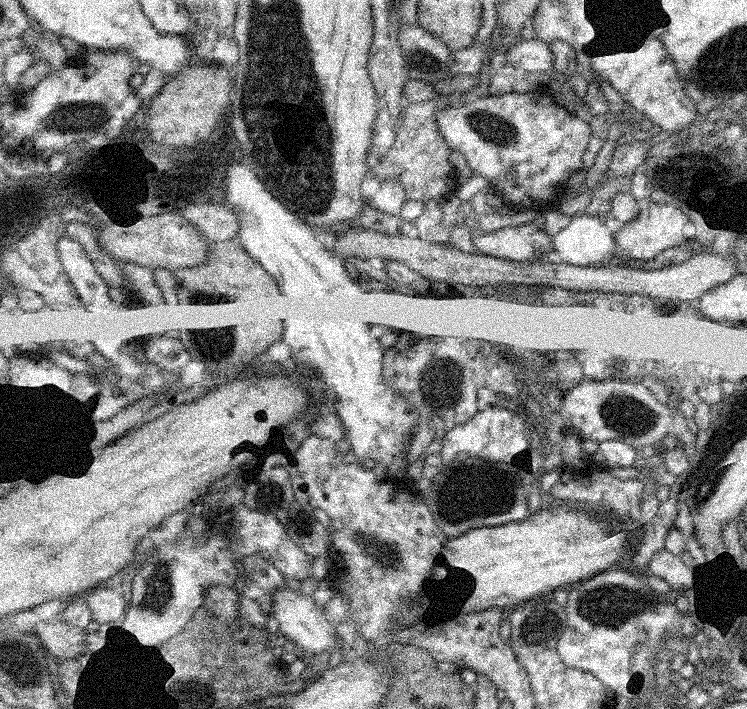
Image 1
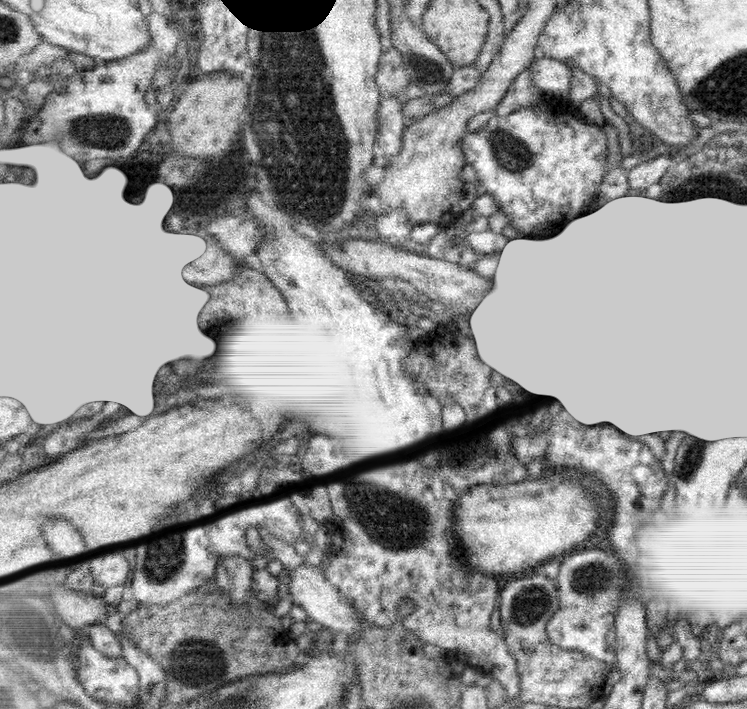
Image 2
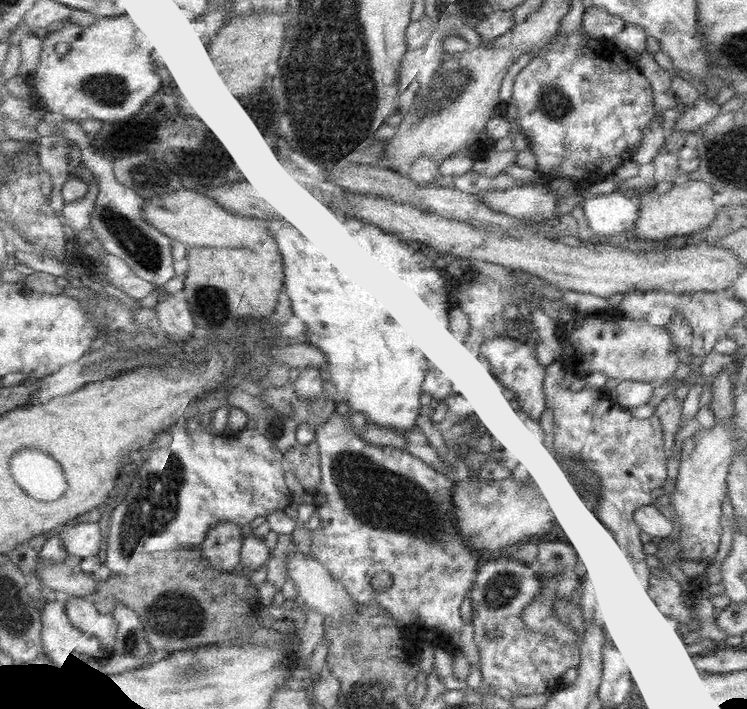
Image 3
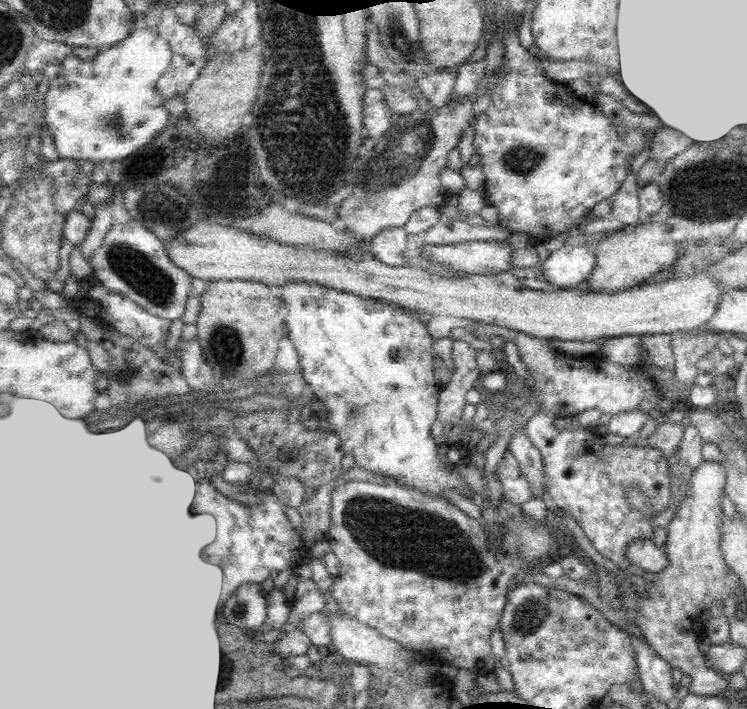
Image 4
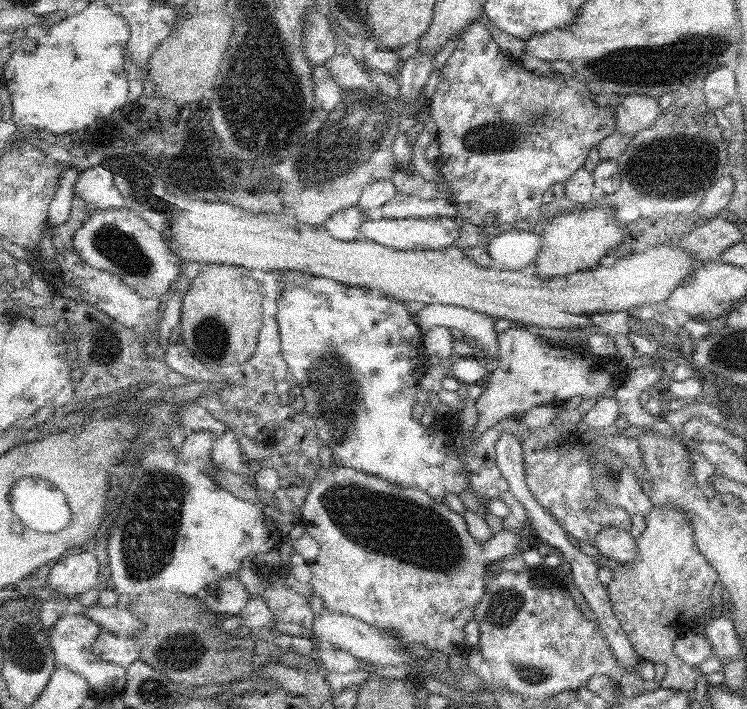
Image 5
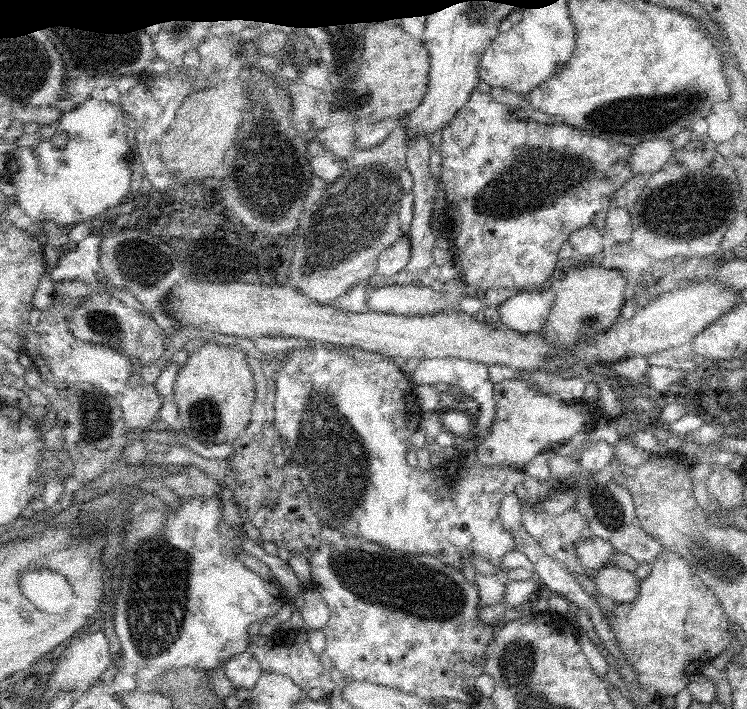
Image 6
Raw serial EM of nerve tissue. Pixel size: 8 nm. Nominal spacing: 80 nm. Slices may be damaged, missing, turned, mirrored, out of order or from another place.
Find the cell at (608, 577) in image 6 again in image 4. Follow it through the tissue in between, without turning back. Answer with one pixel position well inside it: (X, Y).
(645, 555)

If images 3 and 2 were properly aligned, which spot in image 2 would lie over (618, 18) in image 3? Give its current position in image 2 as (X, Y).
(573, 70)

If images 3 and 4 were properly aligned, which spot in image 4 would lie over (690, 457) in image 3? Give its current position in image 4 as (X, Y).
(692, 482)

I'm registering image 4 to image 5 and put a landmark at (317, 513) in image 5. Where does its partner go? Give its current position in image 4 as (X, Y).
(338, 528)

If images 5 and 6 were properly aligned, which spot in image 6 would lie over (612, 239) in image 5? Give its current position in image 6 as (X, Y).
(627, 290)

